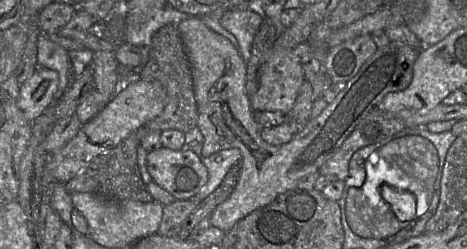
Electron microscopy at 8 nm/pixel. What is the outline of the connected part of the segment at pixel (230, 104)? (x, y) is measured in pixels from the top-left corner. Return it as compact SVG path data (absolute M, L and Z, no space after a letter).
M189 16L177 26L192 69L198 112L197 126L204 138L201 151L203 156L208 157L220 150L230 148L237 148L241 152L237 183L231 195L209 216L211 226L219 228L225 233L251 212L270 204L277 196L296 188L300 179L318 171L340 149L363 119L371 112L381 109L382 101L387 94L403 91L409 86L413 77L413 65L420 52L420 50L398 41L391 41L387 46L378 48L362 65L358 73L347 82L344 90L336 96L334 101L329 103L316 118L311 118L290 142L271 145L262 139L261 129L254 120L254 110L245 87L246 64L240 51L224 36L209 28L199 16Z

